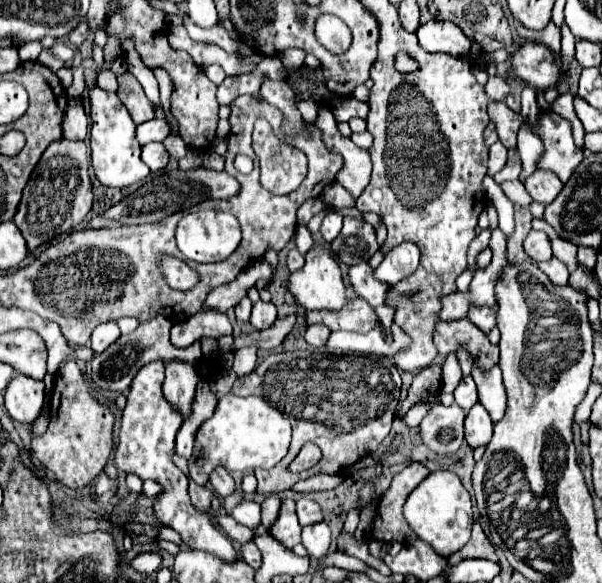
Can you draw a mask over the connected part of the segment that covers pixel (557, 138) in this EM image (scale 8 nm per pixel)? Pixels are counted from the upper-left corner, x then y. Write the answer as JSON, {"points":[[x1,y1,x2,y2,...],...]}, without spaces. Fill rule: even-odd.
{"points":[[555,112,541,114,537,126,533,126,533,132,539,134,545,144,545,154,539,160,539,168,551,170,561,182,567,182,583,160,583,150,575,144,569,122]]}

